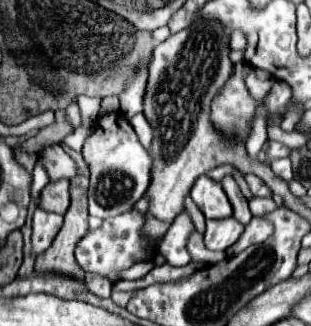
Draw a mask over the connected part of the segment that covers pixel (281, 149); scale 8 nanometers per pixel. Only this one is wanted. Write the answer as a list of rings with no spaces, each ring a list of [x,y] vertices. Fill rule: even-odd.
[[[270,141],[268,145],[268,157],[270,159],[278,159],[278,157],[288,157],[290,155],[290,149],[282,143],[276,143],[276,141]]]

